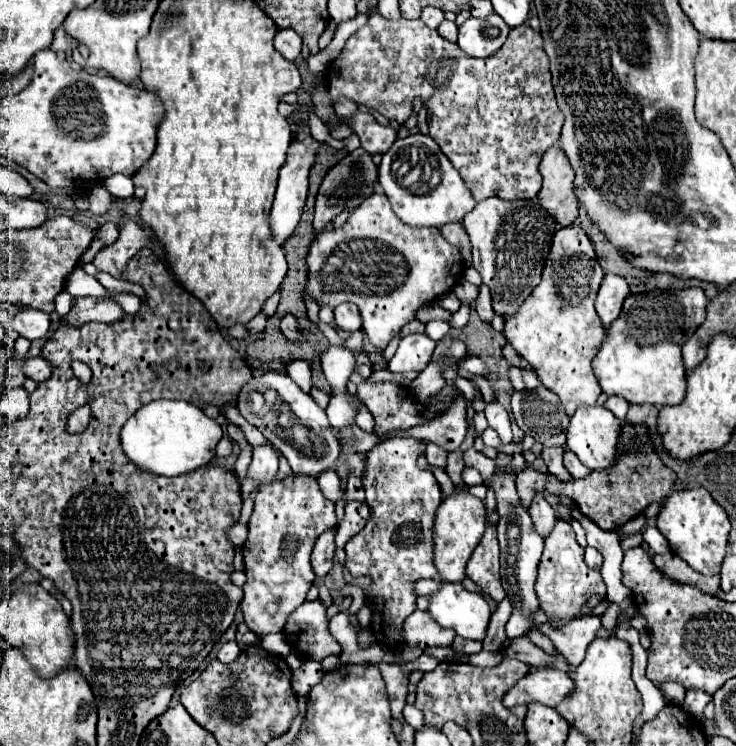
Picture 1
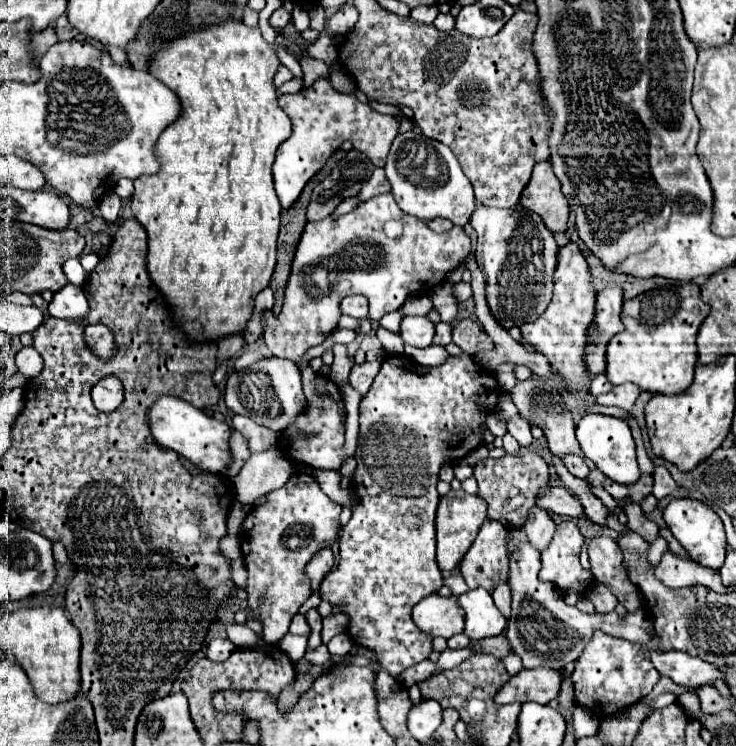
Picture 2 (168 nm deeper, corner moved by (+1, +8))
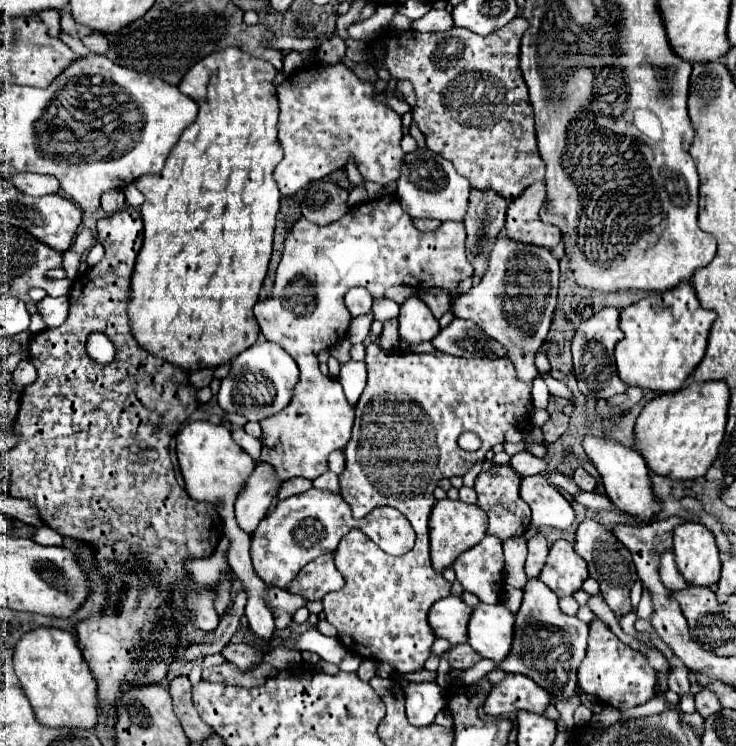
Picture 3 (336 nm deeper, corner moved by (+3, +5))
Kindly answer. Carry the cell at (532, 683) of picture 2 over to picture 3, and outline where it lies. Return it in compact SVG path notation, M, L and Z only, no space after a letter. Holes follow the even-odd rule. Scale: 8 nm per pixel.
M505 675L501 683L493 685L483 707L487 715L497 717L521 709L531 713L543 713L549 703L551 703L551 695L529 677Z

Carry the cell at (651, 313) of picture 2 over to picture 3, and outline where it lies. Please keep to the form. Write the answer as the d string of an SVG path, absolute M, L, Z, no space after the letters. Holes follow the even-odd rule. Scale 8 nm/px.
M689 281L677 289L653 293L621 309L619 327L625 337L615 347L619 377L629 385L651 389L655 393L673 393L681 389L705 355L709 325L713 325L716 318L714 311L707 311L699 305Z

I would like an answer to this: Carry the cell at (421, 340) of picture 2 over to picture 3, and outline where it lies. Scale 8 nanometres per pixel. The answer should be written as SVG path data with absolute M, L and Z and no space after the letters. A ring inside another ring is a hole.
M415 293L405 303L401 303L399 313L399 337L407 343L431 341L439 333L439 323L433 317L431 309Z

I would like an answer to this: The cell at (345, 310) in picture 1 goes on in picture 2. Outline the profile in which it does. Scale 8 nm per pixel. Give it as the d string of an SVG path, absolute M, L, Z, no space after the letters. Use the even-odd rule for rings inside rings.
M347 296L341 302L341 312L357 320L367 318L367 298L365 296Z

